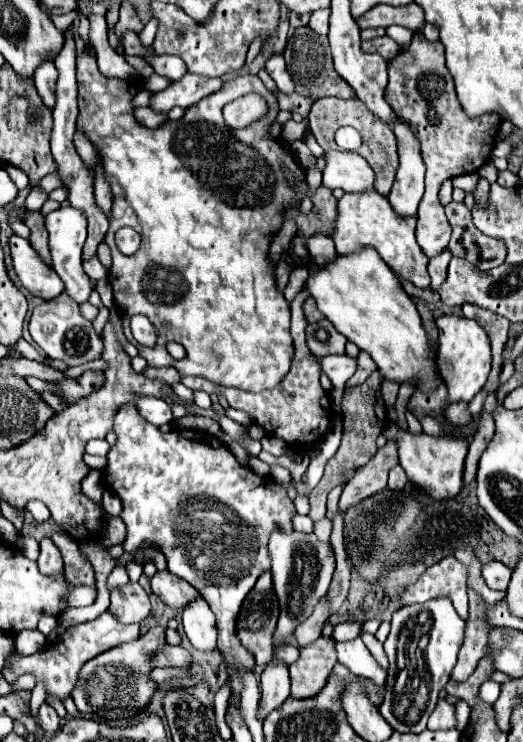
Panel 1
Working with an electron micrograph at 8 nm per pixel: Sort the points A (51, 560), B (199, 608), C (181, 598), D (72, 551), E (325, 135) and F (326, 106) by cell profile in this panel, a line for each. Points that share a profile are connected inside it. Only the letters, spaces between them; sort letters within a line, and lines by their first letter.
A
B
C
D
E F

